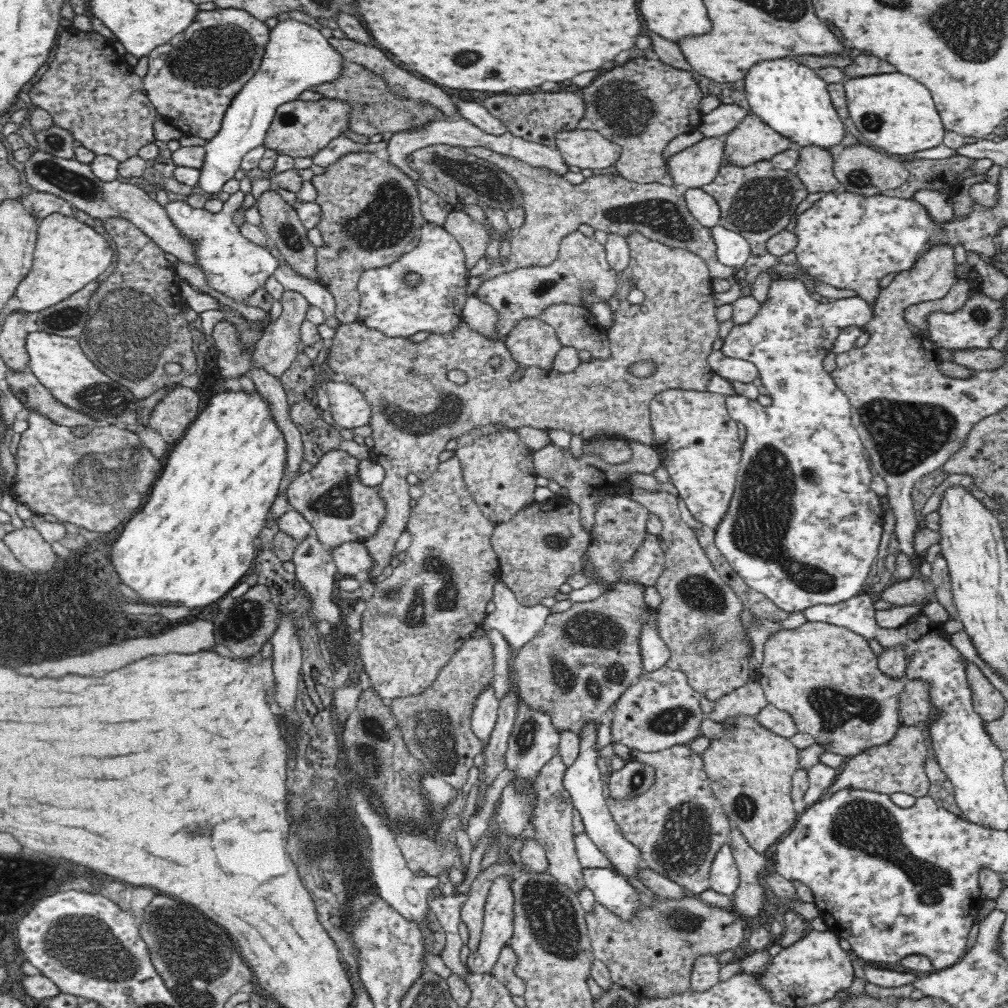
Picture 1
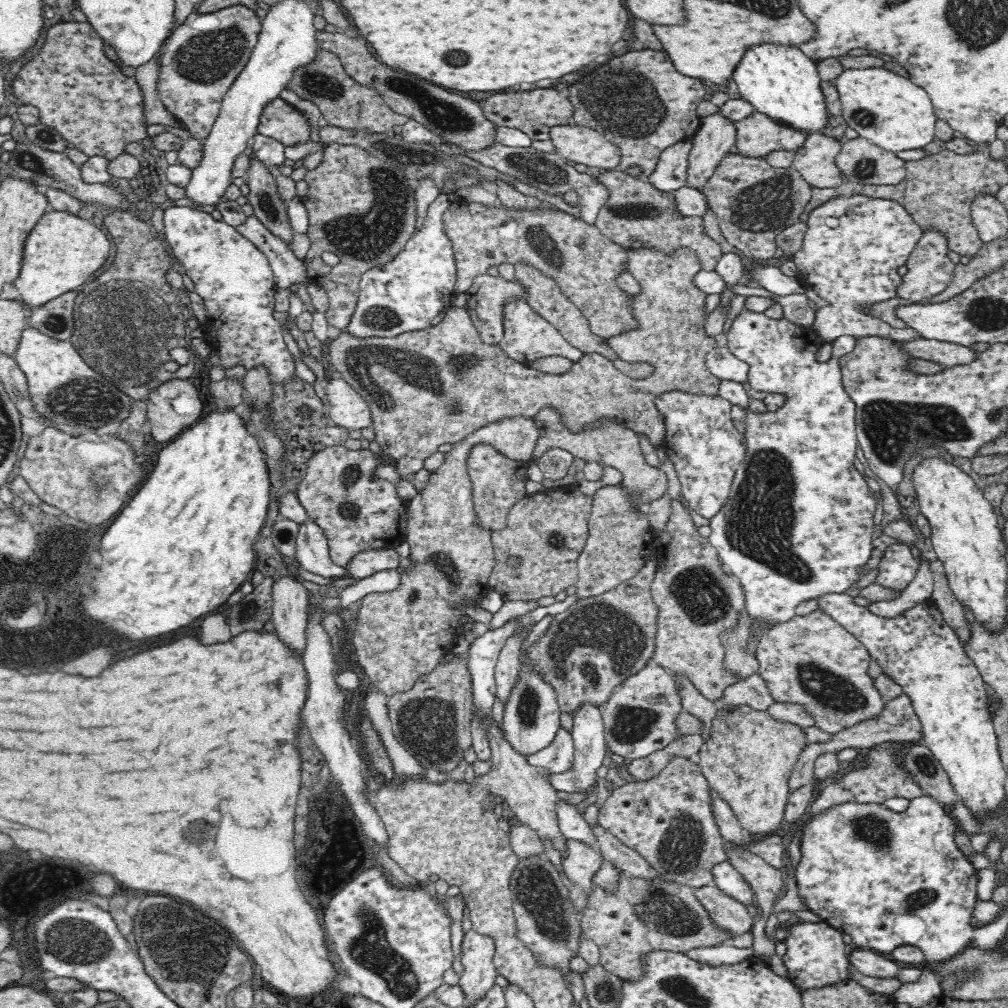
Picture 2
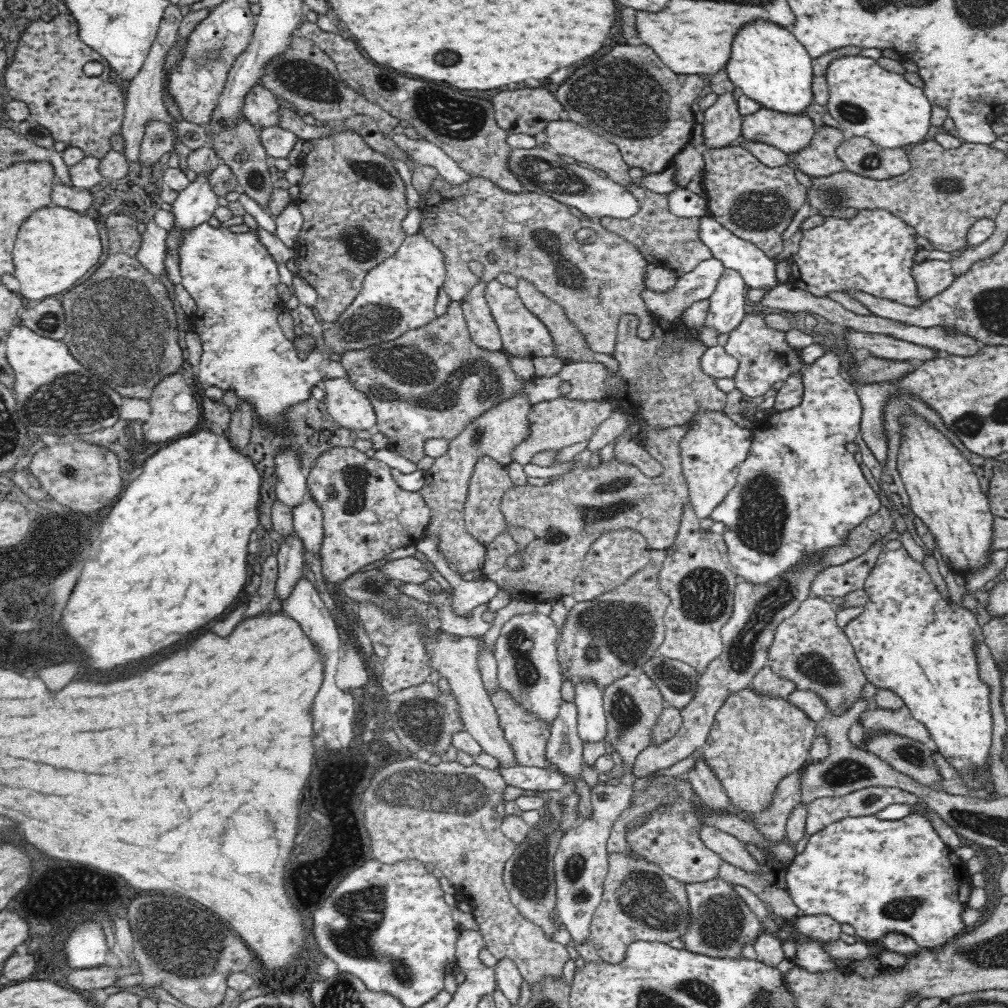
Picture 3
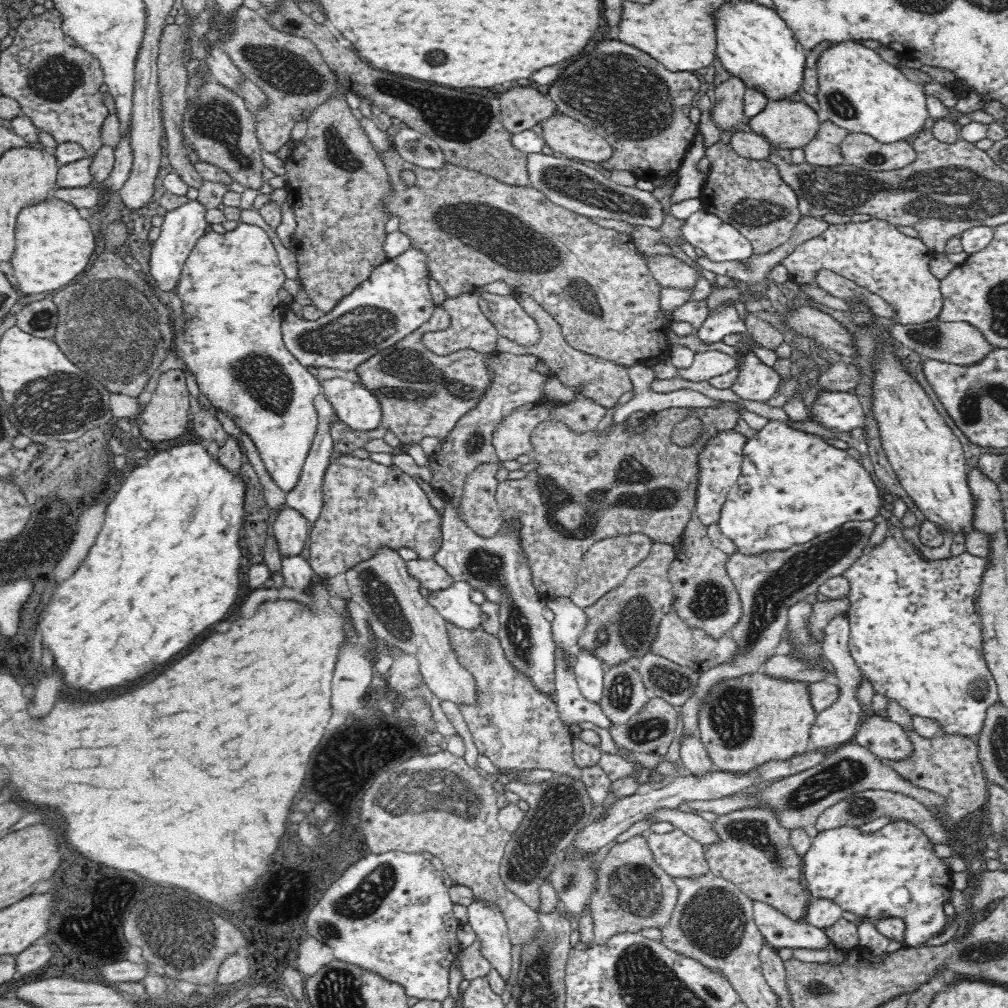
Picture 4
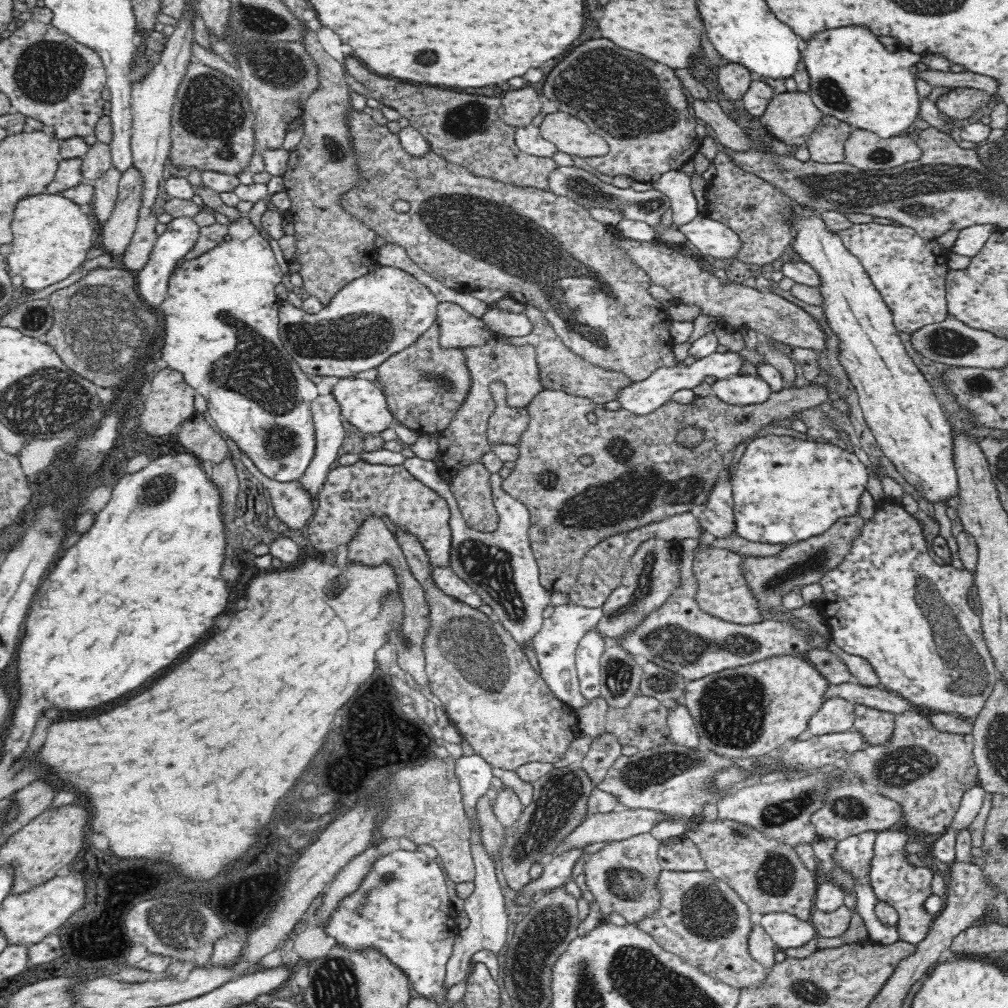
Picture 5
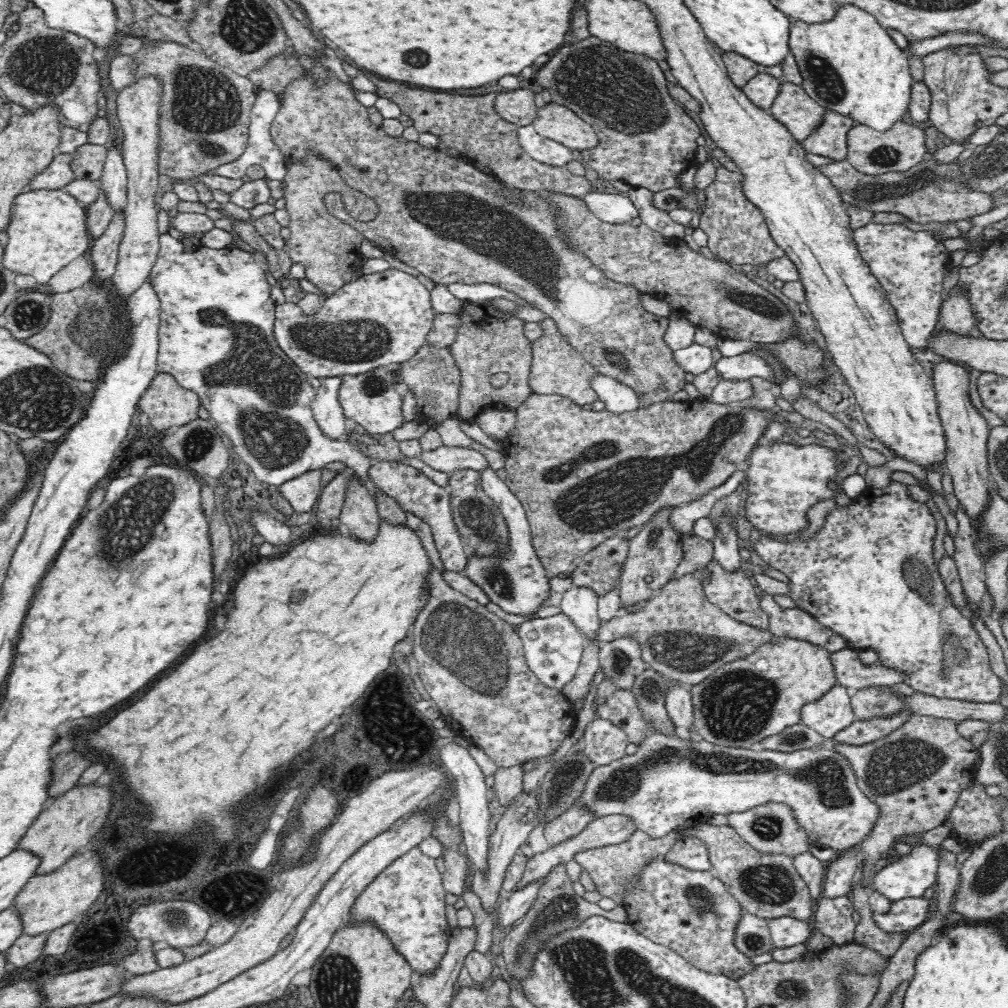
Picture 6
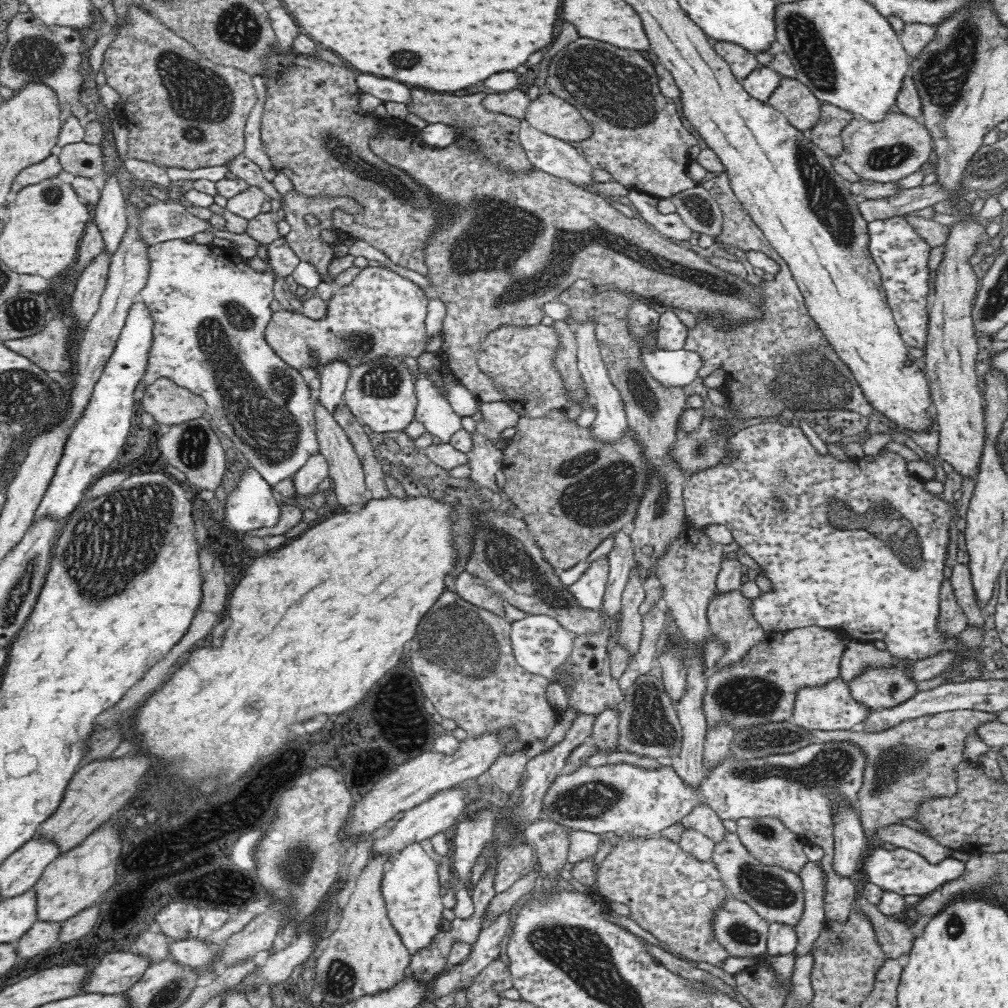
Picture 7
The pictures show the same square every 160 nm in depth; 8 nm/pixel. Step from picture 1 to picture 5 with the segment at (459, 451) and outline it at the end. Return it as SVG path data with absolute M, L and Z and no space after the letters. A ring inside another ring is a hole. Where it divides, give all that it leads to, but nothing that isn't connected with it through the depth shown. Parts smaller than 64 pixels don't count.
M473 463L464 468L460 468L448 482L465 524L472 530L494 532L499 525L499 516L492 502L492 489L490 489L489 481L490 475L481 463Z

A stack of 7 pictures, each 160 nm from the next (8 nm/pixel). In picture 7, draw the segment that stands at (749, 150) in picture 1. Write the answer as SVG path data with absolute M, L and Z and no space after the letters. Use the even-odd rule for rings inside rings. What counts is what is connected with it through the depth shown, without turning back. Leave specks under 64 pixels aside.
M781 77L767 103L802 132L814 128L821 118L821 100L796 78Z

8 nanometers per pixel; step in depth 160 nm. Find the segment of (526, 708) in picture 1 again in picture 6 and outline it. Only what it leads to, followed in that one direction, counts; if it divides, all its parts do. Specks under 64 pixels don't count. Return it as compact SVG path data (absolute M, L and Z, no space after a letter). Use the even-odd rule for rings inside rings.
M492 467L480 471L480 484L482 490L489 495L498 508L498 513L505 516L510 540L506 554L494 557L472 557L463 573L471 578L489 596L490 601L497 604L510 614L532 614L536 612L550 595L550 578L543 567L535 548L533 547L531 530L526 518L524 507L520 500L510 490L505 480L496 474Z

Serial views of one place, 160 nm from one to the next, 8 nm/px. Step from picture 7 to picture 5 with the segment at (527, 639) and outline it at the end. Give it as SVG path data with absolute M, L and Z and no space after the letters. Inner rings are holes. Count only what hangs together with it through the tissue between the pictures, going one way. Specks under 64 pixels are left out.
M575 604L554 606L553 614L549 618L543 619L540 630L532 636L531 646L534 647L539 672L547 684L548 690L573 709L582 708L588 704L588 699L580 693L575 652L585 632L590 628L595 628L603 614L603 607L588 608Z

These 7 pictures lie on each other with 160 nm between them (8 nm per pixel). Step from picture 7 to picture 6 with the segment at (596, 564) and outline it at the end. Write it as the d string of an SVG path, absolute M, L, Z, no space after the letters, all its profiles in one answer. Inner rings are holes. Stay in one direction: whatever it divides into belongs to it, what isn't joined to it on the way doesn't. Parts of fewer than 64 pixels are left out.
M591 586L572 587L564 592L560 602L562 613L569 616L578 630L584 635L585 643L594 641L594 636L600 626L600 617L597 613L599 596Z

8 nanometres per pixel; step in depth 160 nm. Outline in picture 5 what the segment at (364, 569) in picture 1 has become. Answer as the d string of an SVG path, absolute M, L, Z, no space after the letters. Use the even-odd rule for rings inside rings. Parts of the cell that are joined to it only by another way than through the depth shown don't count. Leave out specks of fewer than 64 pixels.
M434 567L432 578L442 592L454 599L458 599L472 608L479 608L484 604L481 596L476 594L474 589L452 570L452 567Z

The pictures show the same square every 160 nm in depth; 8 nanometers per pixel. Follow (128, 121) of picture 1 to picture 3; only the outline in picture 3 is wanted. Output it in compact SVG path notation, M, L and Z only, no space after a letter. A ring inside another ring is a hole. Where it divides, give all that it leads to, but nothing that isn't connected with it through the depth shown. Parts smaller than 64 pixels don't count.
M58 13L52 18L41 17L28 22L20 32L20 40L14 50L14 57L3 74L4 86L8 94L28 105L30 119L48 129L48 133L58 142L76 146L84 151L86 157L102 158L110 150L110 140L114 132L120 133L124 119L125 95L120 94L117 83L110 82L112 74L108 61L79 39L76 19L68 13ZM86 62L100 62L103 71L99 76L90 77L82 71Z

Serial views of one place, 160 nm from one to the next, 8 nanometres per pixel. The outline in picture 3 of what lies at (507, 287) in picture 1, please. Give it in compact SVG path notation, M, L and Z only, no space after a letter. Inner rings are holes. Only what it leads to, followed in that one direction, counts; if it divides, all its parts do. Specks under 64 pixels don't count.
M476 283L461 300L461 309L473 344L488 351L501 351L503 343L484 299L486 283Z

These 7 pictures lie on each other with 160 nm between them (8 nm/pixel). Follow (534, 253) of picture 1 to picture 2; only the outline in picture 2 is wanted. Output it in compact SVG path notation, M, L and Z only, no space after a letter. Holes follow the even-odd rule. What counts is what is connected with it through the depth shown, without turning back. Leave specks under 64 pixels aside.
M612 169L605 171L597 177L606 188L610 191L608 202L599 210L595 226L599 228L604 236L611 241L616 241L626 249L639 249L647 246L648 249L658 249L664 255L673 255L680 247L688 247L692 253L696 253L696 259L700 263L700 268L704 270L715 270L719 258L724 253L725 248L721 247L705 230L703 224L704 217L687 217L682 216L676 208L673 191L662 192L644 178L634 179L625 171ZM524 263L515 264L515 280L526 289L525 301L542 316L549 324L552 324L560 335L566 339L566 342L580 350L583 355L598 353L612 361L613 366L632 379L652 378L654 376L655 367L650 362L627 363L618 358L616 352L608 345L606 339L601 339L591 332L589 322L582 315L580 309L566 298L566 295L560 291L560 287L556 285L554 279L540 273L540 269L530 267Z

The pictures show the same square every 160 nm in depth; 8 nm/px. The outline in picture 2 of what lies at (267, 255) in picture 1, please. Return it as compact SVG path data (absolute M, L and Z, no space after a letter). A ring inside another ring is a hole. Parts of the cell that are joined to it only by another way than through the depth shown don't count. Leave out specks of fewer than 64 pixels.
M175 206L163 210L165 238L171 245L171 250L184 267L184 272L191 278L193 290L202 298L205 306L207 323L201 328L206 333L211 352L207 358L212 365L221 369L244 367L246 372L256 367L264 367L268 371L269 380L273 386L284 386L292 383L297 376L296 357L290 353L288 344L279 322L274 316L274 294L277 286L273 280L273 270L267 256L246 237L242 236L235 227L224 221L215 220L211 214L188 206ZM211 355L216 357L216 364Z

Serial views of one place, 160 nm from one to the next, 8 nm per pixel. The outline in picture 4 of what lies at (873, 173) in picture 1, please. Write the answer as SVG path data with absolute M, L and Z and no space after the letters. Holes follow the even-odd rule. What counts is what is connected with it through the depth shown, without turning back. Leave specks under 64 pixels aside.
M860 132L844 137L840 146L843 162L864 170L896 170L916 160L915 147L910 142L884 144Z

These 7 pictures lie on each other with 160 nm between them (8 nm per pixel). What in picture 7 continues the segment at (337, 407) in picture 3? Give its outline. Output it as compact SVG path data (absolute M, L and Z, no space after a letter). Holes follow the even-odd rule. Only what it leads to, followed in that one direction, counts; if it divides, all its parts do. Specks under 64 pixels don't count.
M380 356L351 368L346 391L342 397L352 414L374 432L398 432L415 419L417 395L415 376L402 358Z

